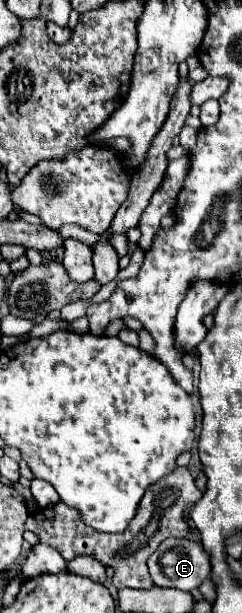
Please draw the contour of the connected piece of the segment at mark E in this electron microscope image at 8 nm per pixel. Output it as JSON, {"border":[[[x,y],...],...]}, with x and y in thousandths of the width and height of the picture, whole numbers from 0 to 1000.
{"border":[[[682,879],[607,922],[640,954],[748,964],[814,961],[872,935],[864,902],[789,879]]]}

